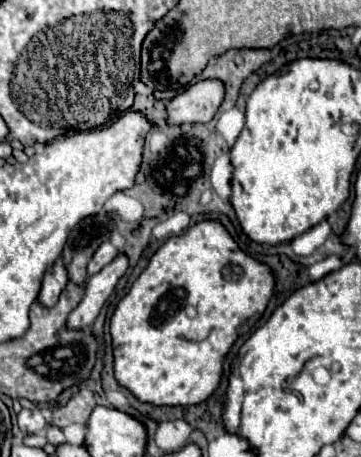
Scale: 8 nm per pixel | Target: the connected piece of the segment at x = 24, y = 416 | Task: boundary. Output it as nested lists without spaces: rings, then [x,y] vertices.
[[[23,409],[23,411],[17,415],[17,419],[19,419],[19,429],[21,429],[23,433],[27,433],[27,435],[31,435],[31,433],[41,433],[41,431],[45,429],[45,425],[47,425],[47,421],[45,421],[45,417],[41,415],[39,409],[35,409],[35,411]]]

